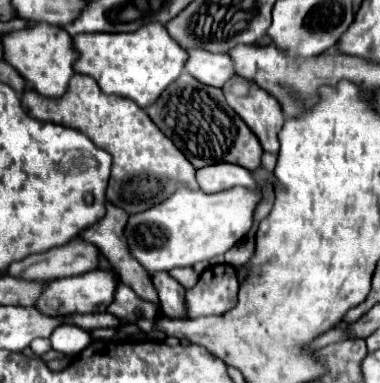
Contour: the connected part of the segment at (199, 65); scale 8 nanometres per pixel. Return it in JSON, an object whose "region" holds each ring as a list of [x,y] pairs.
{"region":[[[188,52],[186,72],[190,72],[202,84],[216,88],[222,88],[228,80],[236,76],[232,58],[228,54],[212,54],[212,52]]]}

